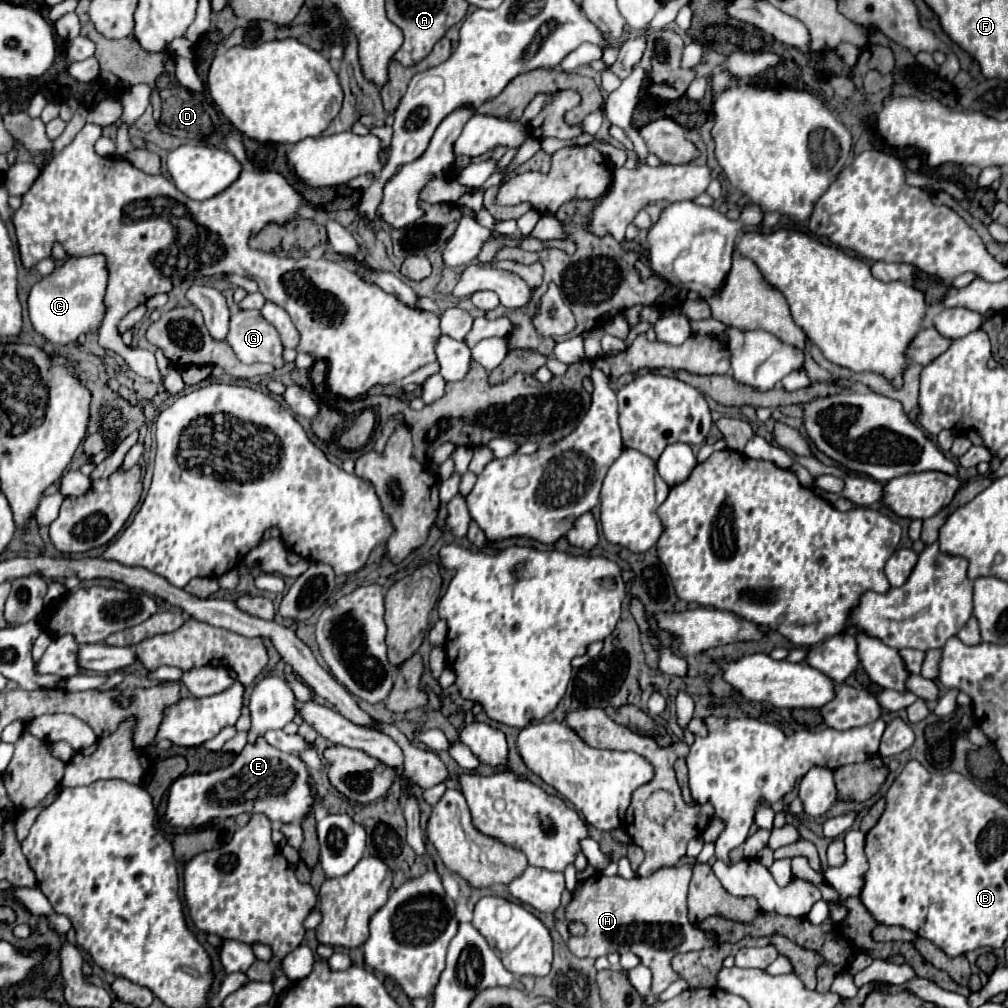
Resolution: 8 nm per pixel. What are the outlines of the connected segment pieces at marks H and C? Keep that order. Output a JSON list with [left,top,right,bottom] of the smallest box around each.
[[566,865,714,995],[28,255,108,345]]

